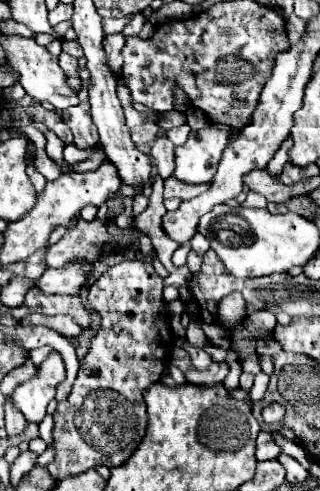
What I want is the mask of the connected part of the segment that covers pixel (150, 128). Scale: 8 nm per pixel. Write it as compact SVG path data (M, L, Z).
M122 83L118 84L117 96L123 107L126 125L128 129L130 129L132 141L134 141L138 147L150 145L150 143L156 139L156 135L158 135L158 127L154 125L154 121L144 119L144 117L130 105L132 97L130 97L130 91L128 91L126 85Z

